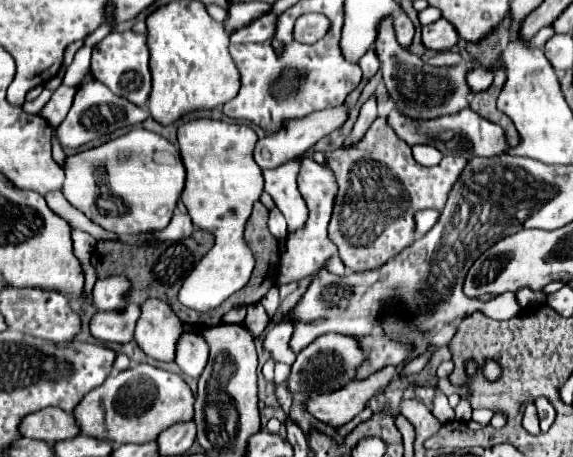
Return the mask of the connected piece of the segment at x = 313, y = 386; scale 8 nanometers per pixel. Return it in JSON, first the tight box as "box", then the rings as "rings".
{"box":[287,334,369,398],"rings":[[[323,334],[321,338],[313,340],[305,350],[301,350],[291,366],[291,374],[287,380],[287,388],[291,394],[303,394],[309,398],[317,398],[321,394],[331,394],[339,390],[339,384],[353,382],[353,374],[357,374],[357,366],[365,362],[369,354],[361,350],[359,342],[351,336],[341,334]]]}

